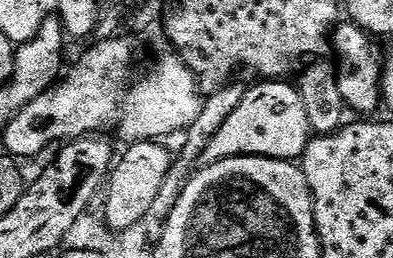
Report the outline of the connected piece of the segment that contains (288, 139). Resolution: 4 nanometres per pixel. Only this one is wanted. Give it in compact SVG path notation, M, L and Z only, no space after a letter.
M264 78L256 83L260 84L245 91L242 102L238 102L238 107L234 109L234 114L230 114L218 134L214 134L214 138L206 142L206 150L202 150L200 155L201 165L239 156L261 156L293 162L303 157L314 133L310 118L306 118L306 106L302 106L299 87L292 85L291 88L283 79Z

